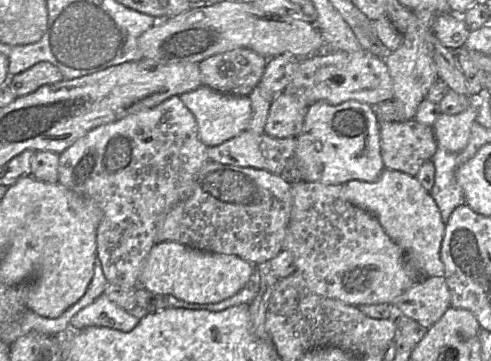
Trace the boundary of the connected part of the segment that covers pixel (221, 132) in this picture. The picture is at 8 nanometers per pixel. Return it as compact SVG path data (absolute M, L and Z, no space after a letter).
M201 85L191 92L181 94L179 98L194 115L199 139L207 147L220 145L248 130L252 116L251 100L248 96L223 94Z

